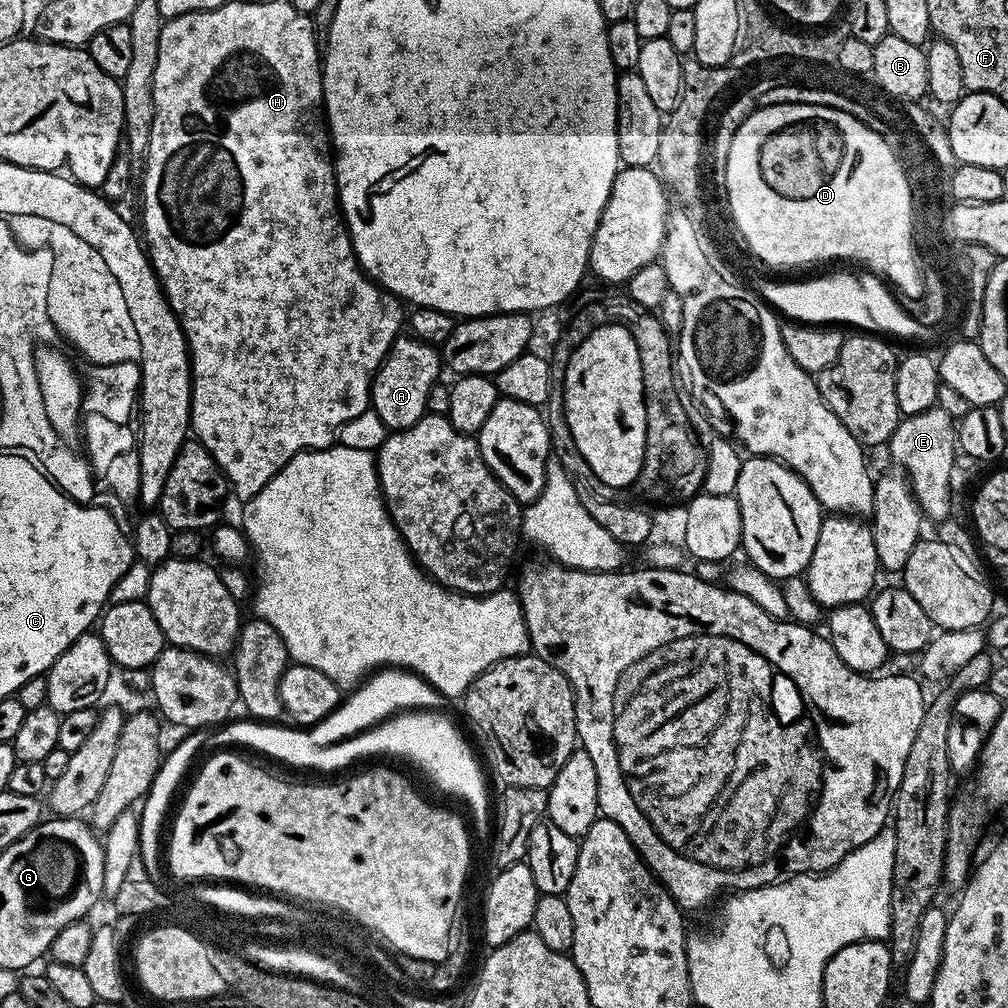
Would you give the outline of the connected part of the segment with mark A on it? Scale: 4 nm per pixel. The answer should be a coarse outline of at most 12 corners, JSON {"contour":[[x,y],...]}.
{"contour":[[408,334],[396,337],[372,379],[386,428],[428,412],[442,356]]}

